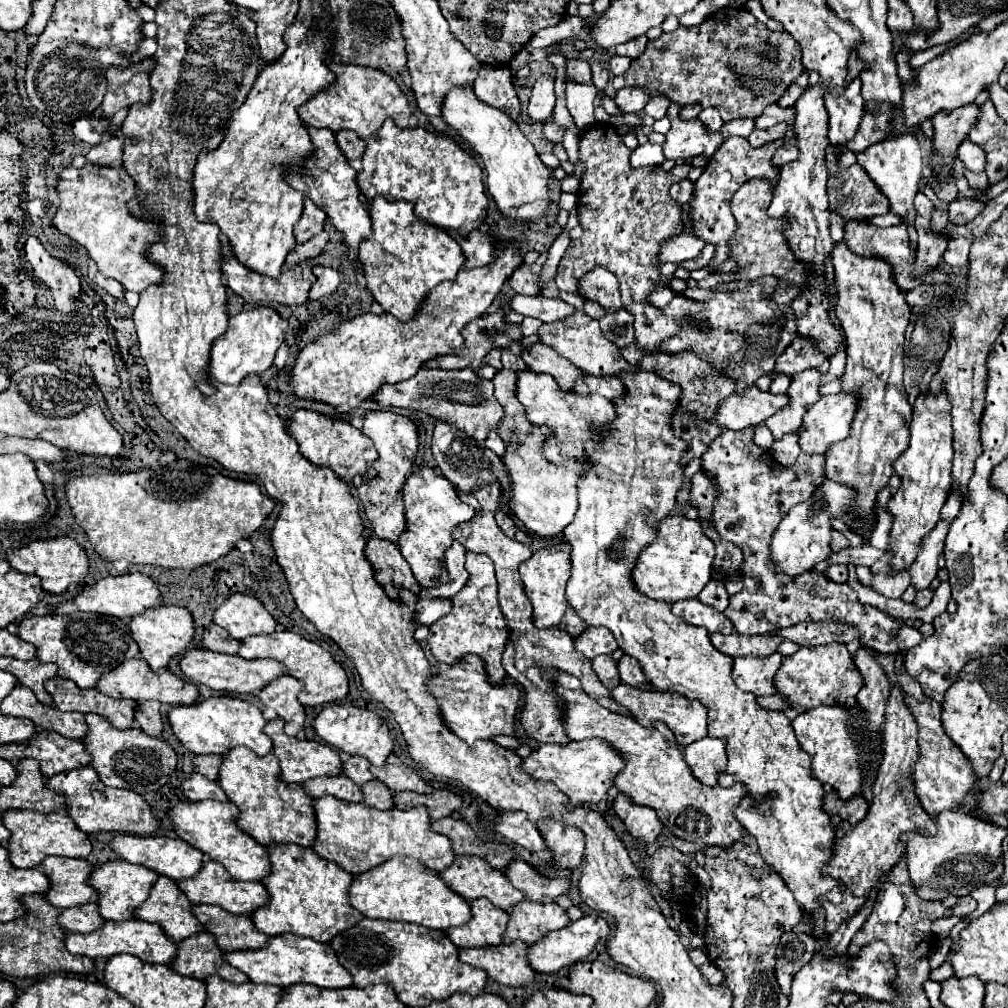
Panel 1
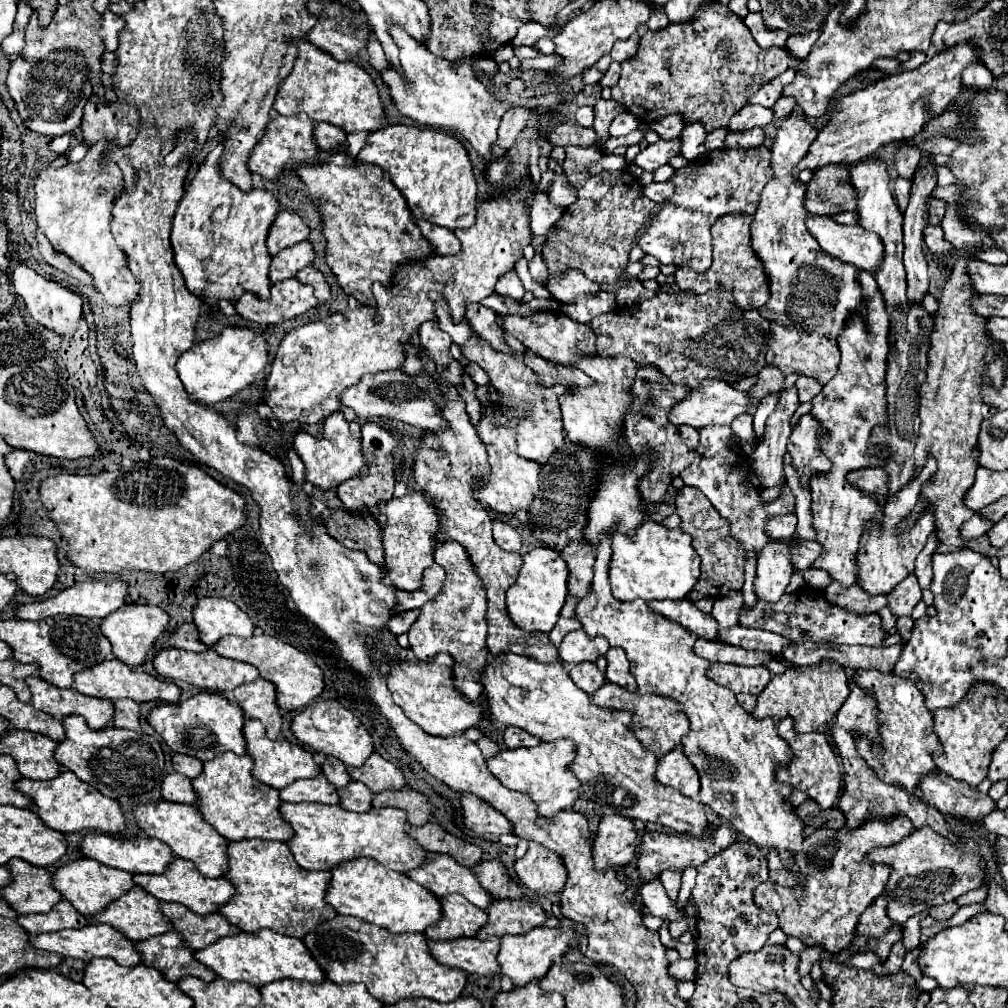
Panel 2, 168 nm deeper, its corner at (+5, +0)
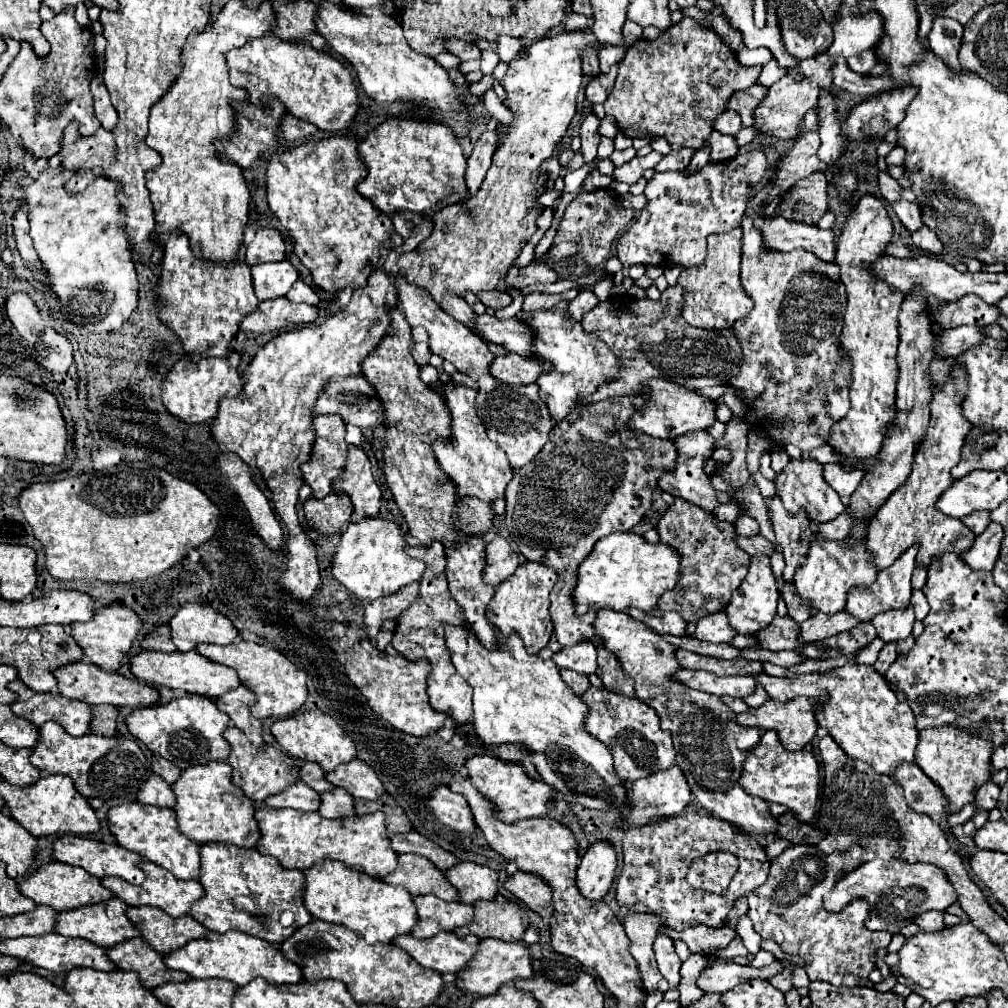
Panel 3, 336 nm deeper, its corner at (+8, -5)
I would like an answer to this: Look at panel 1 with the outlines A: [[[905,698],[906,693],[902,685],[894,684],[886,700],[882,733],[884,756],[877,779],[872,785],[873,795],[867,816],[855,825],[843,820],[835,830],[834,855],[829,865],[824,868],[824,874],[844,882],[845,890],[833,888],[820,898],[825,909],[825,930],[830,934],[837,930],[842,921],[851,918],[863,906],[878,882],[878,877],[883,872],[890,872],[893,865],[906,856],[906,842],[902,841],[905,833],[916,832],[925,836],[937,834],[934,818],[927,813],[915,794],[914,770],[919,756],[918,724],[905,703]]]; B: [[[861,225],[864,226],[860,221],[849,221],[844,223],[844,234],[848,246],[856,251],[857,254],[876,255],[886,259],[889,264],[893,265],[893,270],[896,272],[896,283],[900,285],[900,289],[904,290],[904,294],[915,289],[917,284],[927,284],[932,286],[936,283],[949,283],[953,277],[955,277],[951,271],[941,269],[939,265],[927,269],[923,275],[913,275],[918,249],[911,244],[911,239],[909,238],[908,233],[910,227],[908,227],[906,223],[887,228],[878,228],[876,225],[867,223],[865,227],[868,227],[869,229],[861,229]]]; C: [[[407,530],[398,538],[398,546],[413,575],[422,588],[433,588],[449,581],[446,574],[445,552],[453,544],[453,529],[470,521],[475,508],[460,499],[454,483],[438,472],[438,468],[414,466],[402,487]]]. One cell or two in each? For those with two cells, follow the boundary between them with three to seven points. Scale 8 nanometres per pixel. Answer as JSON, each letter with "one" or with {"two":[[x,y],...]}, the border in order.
{"A":"one","B":"one","C":"one"}

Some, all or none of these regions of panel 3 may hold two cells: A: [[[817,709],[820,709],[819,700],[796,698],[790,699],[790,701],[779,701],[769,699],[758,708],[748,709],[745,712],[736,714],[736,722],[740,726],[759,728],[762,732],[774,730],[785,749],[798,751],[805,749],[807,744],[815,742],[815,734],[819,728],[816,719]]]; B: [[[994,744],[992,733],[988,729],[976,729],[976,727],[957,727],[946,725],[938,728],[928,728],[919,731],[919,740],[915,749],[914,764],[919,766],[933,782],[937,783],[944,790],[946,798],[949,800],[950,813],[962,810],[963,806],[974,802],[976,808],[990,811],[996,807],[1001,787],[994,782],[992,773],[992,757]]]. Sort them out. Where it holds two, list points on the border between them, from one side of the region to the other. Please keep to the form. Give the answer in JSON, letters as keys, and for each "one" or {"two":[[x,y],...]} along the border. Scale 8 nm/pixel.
{"A":"one","B":{"two":[[991,777],[976,790],[973,798],[974,801]]}}

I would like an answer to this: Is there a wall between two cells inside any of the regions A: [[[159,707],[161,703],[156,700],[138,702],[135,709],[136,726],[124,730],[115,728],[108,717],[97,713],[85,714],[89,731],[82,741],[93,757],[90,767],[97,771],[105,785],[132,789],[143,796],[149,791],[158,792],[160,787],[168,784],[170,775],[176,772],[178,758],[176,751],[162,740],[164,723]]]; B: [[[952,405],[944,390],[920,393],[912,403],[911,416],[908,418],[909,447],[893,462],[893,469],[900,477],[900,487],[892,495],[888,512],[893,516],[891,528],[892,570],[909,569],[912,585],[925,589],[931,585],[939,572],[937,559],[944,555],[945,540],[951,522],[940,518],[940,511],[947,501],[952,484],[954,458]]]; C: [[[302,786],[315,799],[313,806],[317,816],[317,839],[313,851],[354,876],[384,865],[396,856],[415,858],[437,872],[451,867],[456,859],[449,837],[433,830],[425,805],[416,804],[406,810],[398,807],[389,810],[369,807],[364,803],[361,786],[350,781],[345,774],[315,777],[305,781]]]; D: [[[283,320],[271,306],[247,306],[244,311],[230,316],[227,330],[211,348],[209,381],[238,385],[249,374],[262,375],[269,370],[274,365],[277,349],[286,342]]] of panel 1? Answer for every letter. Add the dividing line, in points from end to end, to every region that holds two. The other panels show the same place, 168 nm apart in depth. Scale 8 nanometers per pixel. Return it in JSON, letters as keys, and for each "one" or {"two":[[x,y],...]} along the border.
{"A":{"two":[[136,726],[138,725],[151,736],[161,738]]},"B":{"two":[[939,517],[930,531],[921,539],[918,544],[916,557],[908,568]]},"C":{"two":[[315,799],[323,795],[332,795],[349,801],[363,802]]},"D":"one"}

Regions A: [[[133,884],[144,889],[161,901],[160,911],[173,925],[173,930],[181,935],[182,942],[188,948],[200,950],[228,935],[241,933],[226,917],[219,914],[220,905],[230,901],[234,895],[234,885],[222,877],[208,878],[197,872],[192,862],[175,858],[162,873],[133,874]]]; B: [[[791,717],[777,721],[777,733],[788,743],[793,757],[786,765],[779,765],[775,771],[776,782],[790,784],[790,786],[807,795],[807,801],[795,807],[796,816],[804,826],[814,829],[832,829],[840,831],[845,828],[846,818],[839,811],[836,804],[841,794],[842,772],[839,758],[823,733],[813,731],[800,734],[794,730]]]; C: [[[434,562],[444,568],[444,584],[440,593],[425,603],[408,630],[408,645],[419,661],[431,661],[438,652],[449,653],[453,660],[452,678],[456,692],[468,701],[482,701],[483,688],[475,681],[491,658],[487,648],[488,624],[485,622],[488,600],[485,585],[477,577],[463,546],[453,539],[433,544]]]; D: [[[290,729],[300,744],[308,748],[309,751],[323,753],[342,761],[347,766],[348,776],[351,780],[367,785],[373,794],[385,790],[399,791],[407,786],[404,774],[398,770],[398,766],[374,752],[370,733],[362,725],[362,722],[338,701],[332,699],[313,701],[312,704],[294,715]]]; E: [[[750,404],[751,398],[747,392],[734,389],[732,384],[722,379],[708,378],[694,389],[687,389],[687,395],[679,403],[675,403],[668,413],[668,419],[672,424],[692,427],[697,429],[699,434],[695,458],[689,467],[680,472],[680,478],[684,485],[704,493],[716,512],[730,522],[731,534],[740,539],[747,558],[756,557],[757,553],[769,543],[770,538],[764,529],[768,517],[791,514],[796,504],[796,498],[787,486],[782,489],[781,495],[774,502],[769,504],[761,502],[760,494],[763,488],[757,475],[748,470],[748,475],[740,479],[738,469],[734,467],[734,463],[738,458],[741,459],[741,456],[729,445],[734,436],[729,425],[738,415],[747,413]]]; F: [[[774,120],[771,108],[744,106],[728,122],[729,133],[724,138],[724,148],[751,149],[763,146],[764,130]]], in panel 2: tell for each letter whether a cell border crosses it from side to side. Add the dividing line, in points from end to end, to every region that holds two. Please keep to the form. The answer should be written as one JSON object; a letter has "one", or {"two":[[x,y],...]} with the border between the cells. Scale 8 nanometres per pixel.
{"A":{"two":[[161,902],[179,902],[198,914],[217,912]]},"B":{"two":[[807,798],[825,809],[835,805]]},"C":"one","D":{"two":[[373,751],[360,765],[347,766]]},"E":{"two":[[728,426],[711,423],[698,430]]},"F":{"two":[[762,128],[754,126],[743,130],[729,131]]}}

